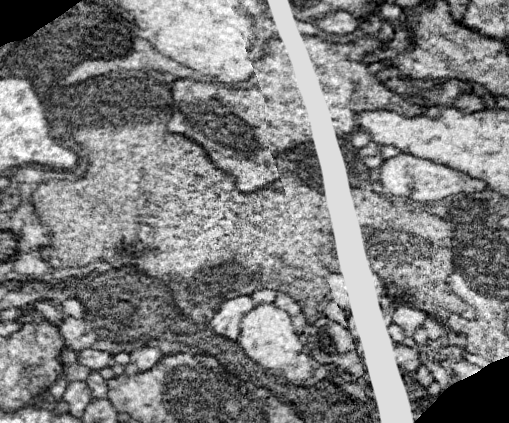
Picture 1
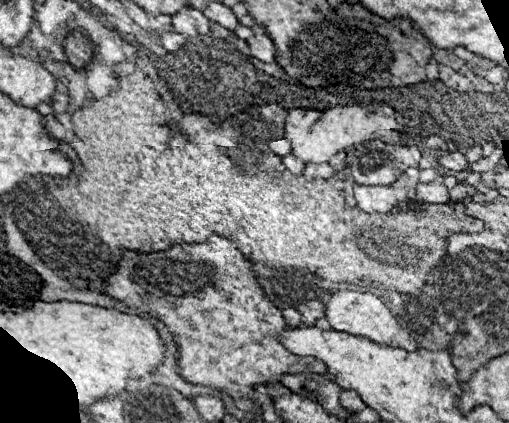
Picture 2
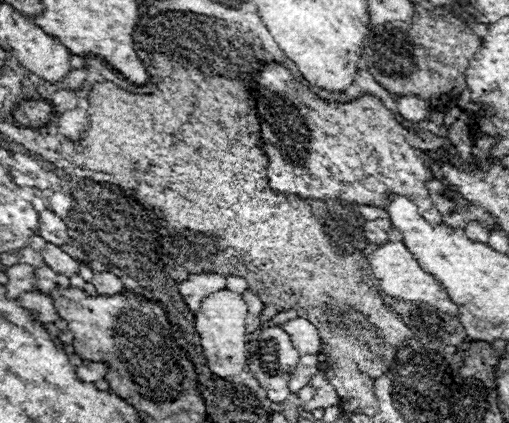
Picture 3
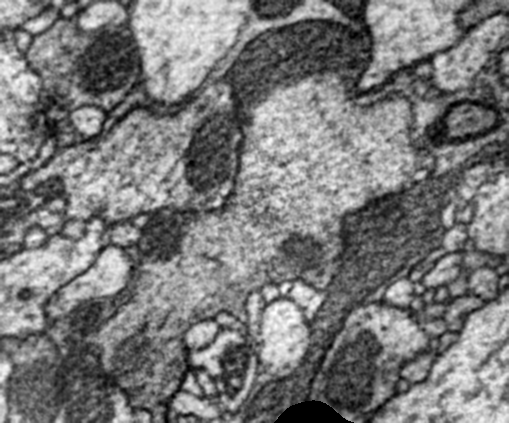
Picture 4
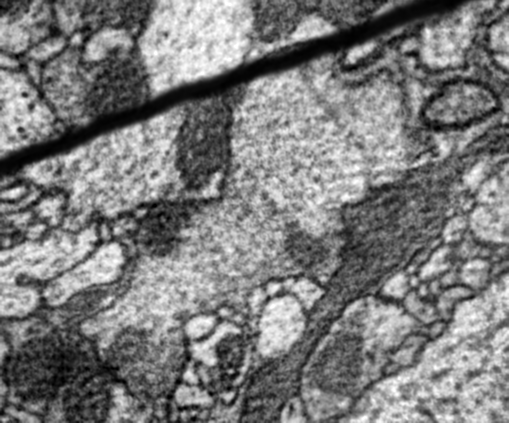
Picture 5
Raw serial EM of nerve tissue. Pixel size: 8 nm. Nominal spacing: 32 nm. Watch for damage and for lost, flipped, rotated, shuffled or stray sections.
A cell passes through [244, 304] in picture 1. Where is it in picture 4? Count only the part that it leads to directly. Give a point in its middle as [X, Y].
[305, 296]

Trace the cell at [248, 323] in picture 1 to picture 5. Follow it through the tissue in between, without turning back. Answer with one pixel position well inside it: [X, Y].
[282, 326]

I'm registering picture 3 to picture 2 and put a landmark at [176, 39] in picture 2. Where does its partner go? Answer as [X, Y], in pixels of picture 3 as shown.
[60, 205]

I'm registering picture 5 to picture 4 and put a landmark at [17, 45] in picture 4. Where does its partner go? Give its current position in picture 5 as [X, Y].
[29, 72]

